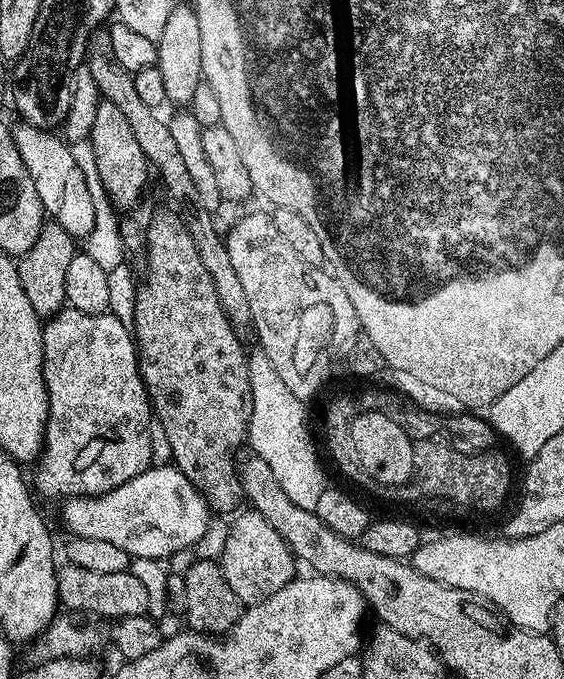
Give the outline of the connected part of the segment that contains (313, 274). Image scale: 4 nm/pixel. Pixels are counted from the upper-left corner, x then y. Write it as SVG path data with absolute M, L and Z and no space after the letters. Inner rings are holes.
M256 212L253 216L244 216L229 232L226 232L226 243L230 254L230 263L242 282L246 298L250 302L252 328L260 339L259 347L270 358L274 370L278 370L278 378L290 386L290 394L308 402L320 387L329 383L326 376L329 364L336 356L340 356L352 342L356 331L355 314L352 313L350 298L338 286L336 277L331 271L315 264L302 262L286 238L278 234L278 226L274 226L271 215Z

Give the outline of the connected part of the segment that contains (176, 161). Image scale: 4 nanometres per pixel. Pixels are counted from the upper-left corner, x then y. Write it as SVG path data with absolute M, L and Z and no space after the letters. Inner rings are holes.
M97 30L92 33L86 53L87 64L87 75L94 78L101 97L114 102L114 106L118 106L118 110L122 110L126 122L130 122L130 130L134 130L134 138L138 138L138 146L142 146L142 154L146 154L149 165L155 170L155 173L157 170L160 174L161 180L168 187L169 194L173 196L173 201L177 205L181 204L183 200L196 202L200 195L194 182L190 182L186 162L182 162L182 154L178 154L178 145L174 143L174 137L170 134L165 117L160 117L161 113L157 109L146 106L146 102L142 102L142 98L139 97L134 87L132 72L122 67L118 58L114 58L114 50L110 46L110 34L106 30Z

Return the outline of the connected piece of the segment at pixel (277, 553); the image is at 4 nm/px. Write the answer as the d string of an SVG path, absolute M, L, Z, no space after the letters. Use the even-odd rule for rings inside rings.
M255 510L247 511L241 511L235 517L237 520L228 524L226 546L218 561L222 574L226 574L226 582L230 582L234 594L238 594L244 606L261 604L270 598L270 594L282 590L282 586L295 580L298 575L298 561L282 534L278 534L278 530L274 530L274 526L270 526L262 514Z

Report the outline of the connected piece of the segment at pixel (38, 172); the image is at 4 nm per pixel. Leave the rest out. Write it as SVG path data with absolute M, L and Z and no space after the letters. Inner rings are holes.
M23 122L17 125L12 128L12 137L18 146L18 154L22 154L22 162L26 162L26 170L30 170L30 178L34 178L45 213L72 237L87 238L95 224L94 202L87 178L78 170L69 145L55 131Z

